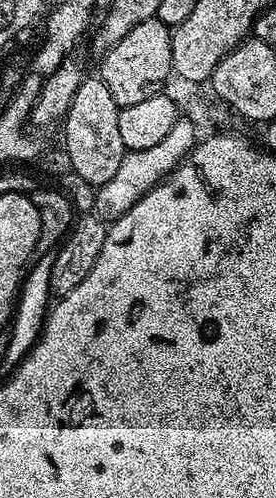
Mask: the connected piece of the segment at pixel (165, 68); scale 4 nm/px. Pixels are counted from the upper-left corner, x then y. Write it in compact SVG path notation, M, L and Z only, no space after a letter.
M156 17L139 23L132 31L127 31L115 47L111 47L100 58L101 70L99 76L103 83L107 83L107 91L111 91L111 99L115 99L118 107L131 103L140 103L151 95L162 92L164 83L173 73L171 63L171 39L173 38L170 26L158 21Z

